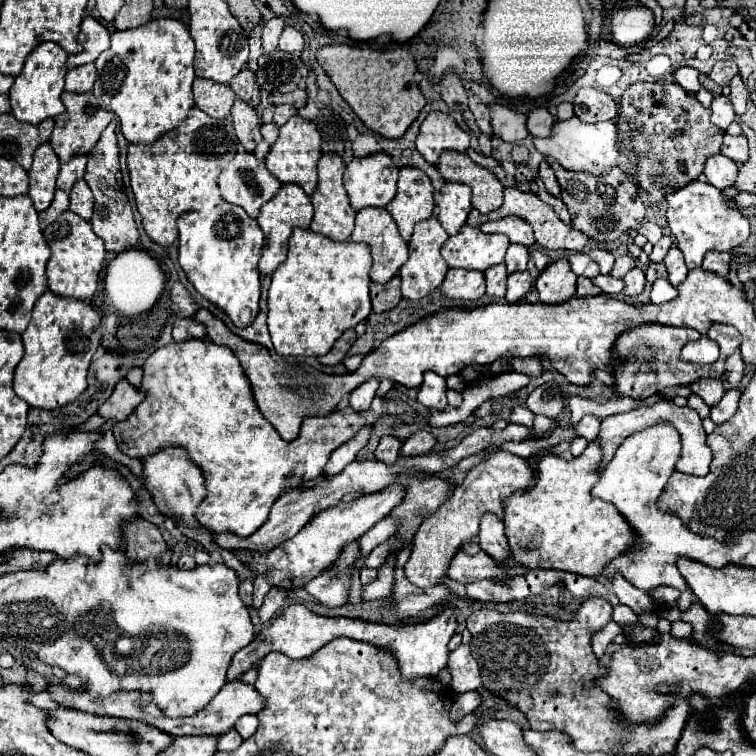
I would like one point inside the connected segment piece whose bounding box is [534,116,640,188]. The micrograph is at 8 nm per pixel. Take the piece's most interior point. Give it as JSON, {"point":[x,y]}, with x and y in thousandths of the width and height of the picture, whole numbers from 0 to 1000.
{"point":[788,196]}

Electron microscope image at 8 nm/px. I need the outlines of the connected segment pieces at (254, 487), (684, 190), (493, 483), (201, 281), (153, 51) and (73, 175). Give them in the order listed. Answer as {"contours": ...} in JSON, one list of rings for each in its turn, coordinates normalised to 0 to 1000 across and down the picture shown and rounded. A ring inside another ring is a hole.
{"contours":[[[[251,447],[246,452],[225,452],[209,460],[190,479],[188,487],[190,487],[190,500],[185,513],[193,516],[193,526],[164,558],[151,561],[151,579],[156,585],[156,593],[167,603],[188,606],[206,598],[217,587],[241,587],[249,595],[251,606],[270,622],[272,643],[275,643],[275,653],[265,667],[265,675],[259,677],[259,683],[280,704],[307,704],[317,712],[333,709],[354,688],[357,672],[362,661],[376,651],[376,643],[392,643],[392,638],[399,640],[402,635],[413,635],[423,630],[429,624],[434,601],[450,587],[468,579],[481,563],[495,563],[508,548],[526,550],[534,558],[548,556],[548,545],[529,526],[497,524],[495,540],[484,545],[468,545],[466,540],[458,540],[458,542],[442,542],[434,550],[402,553],[394,579],[386,585],[378,585],[368,577],[364,566],[341,542],[333,526],[331,505],[320,492],[320,484],[315,474],[307,468],[307,463],[278,450]]],[[[915,238],[913,243],[907,243],[892,254],[884,254],[881,270],[884,270],[881,291],[884,291],[886,307],[894,315],[897,328],[905,333],[907,352],[913,357],[929,352],[929,341],[934,333],[968,331],[968,328],[979,325],[984,317],[989,317],[989,312],[992,312],[992,294],[984,286],[984,280],[979,275],[971,275],[966,270],[963,259],[958,259],[952,251],[942,249],[942,243],[937,243],[937,241]]],[[[675,598],[646,601],[638,614],[632,614],[616,627],[614,638],[606,640],[606,646],[601,648],[598,659],[593,659],[593,664],[587,664],[587,669],[582,669],[582,675],[571,680],[571,685],[563,685],[556,693],[548,709],[542,738],[534,749],[540,770],[556,780],[579,775],[590,765],[595,743],[608,728],[608,722],[632,709],[638,683],[653,680],[667,688],[667,661],[683,651],[696,651],[698,643],[704,643],[704,635],[706,619],[696,606],[688,606]]],[[[294,267],[278,280],[246,280],[235,288],[235,344],[246,368],[272,397],[294,407],[315,434],[333,429],[344,399],[341,344],[349,310],[339,291],[310,270]]],[[[228,24],[198,26],[190,34],[172,40],[153,40],[146,48],[146,63],[127,77],[127,108],[124,124],[138,146],[146,146],[159,159],[159,172],[164,183],[175,190],[204,190],[212,180],[230,172],[249,153],[257,140],[254,108],[257,108],[257,56],[246,32]]],[[[108,204],[108,206],[98,206],[93,214],[82,217],[79,230],[77,230],[77,241],[74,241],[79,251],[85,251],[87,257],[93,257],[98,241],[106,238],[106,235],[111,235],[111,228],[114,228],[114,212],[116,212],[116,209]]]]}

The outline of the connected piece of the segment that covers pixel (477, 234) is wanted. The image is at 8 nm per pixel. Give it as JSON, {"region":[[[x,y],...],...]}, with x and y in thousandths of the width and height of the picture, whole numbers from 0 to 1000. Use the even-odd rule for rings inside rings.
{"region":[[[614,299],[585,325],[585,339],[595,354],[635,357],[667,347],[672,315],[664,310],[640,310],[635,302]]]}

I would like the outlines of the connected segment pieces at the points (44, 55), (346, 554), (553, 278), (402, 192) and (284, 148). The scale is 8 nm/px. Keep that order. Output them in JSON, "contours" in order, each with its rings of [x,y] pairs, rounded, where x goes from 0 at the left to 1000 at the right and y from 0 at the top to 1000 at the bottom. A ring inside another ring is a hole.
{"contours":[[[[56,56],[53,61],[48,61],[48,66],[42,66],[42,71],[34,77],[29,95],[21,101],[19,114],[11,122],[16,151],[21,159],[37,164],[53,164],[61,156],[74,156],[85,151],[87,143],[79,132],[79,124],[85,122],[85,101],[90,95],[87,77],[90,71],[74,56]]],[[[463,717],[455,722],[450,738],[442,743],[442,754],[431,754],[423,762],[418,762],[413,770],[407,770],[402,778],[429,802],[444,804],[455,802],[463,780],[463,754],[471,741],[471,717]]],[[[735,344],[717,357],[706,373],[712,397],[720,402],[743,402],[762,386],[762,362],[757,362],[751,344]]],[[[545,220],[529,222],[526,254],[521,265],[511,272],[521,294],[526,296],[529,312],[540,320],[548,299],[556,291],[563,291],[574,280],[574,249],[569,235]]],[[[386,153],[376,167],[370,167],[370,180],[365,185],[365,190],[357,196],[354,206],[352,206],[352,222],[373,241],[386,241],[386,243],[394,243],[399,246],[399,251],[413,259],[413,254],[418,251],[418,243],[421,243],[421,230],[418,230],[418,217],[421,217],[421,209],[426,206],[423,201],[423,190],[426,190],[426,183],[418,172],[418,164],[399,156],[399,153]]]]}

